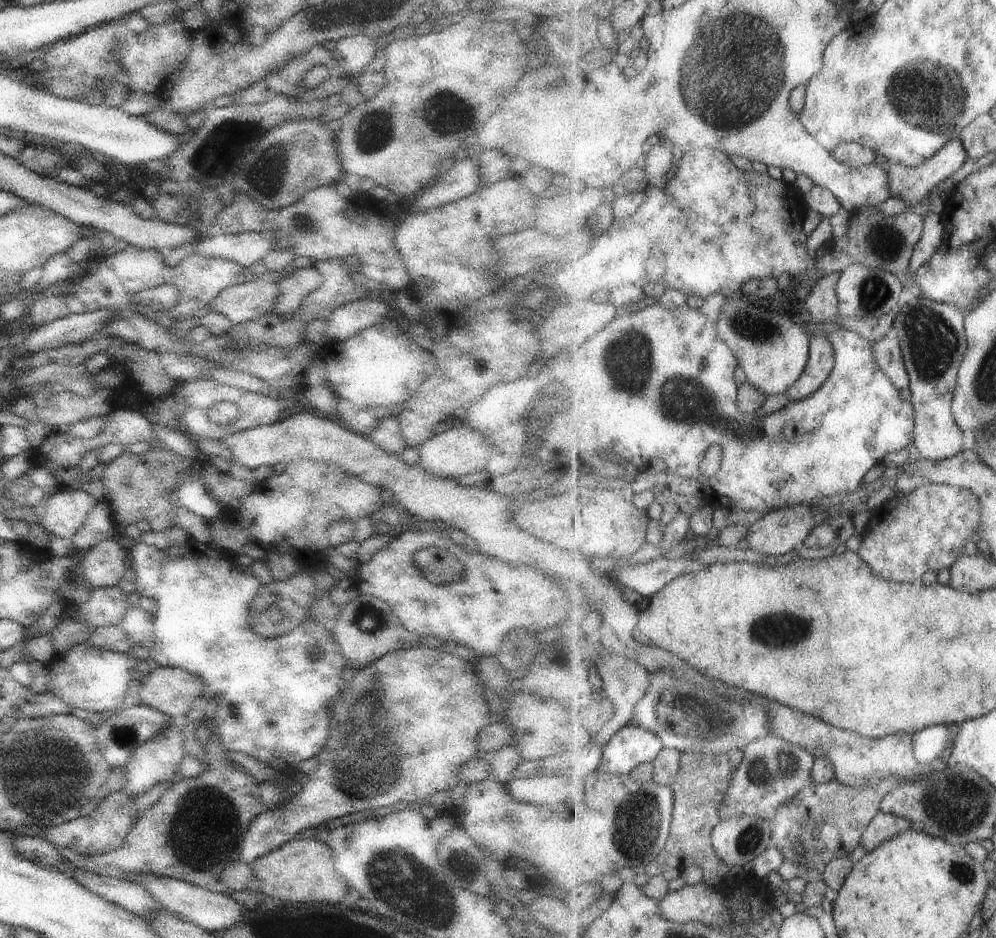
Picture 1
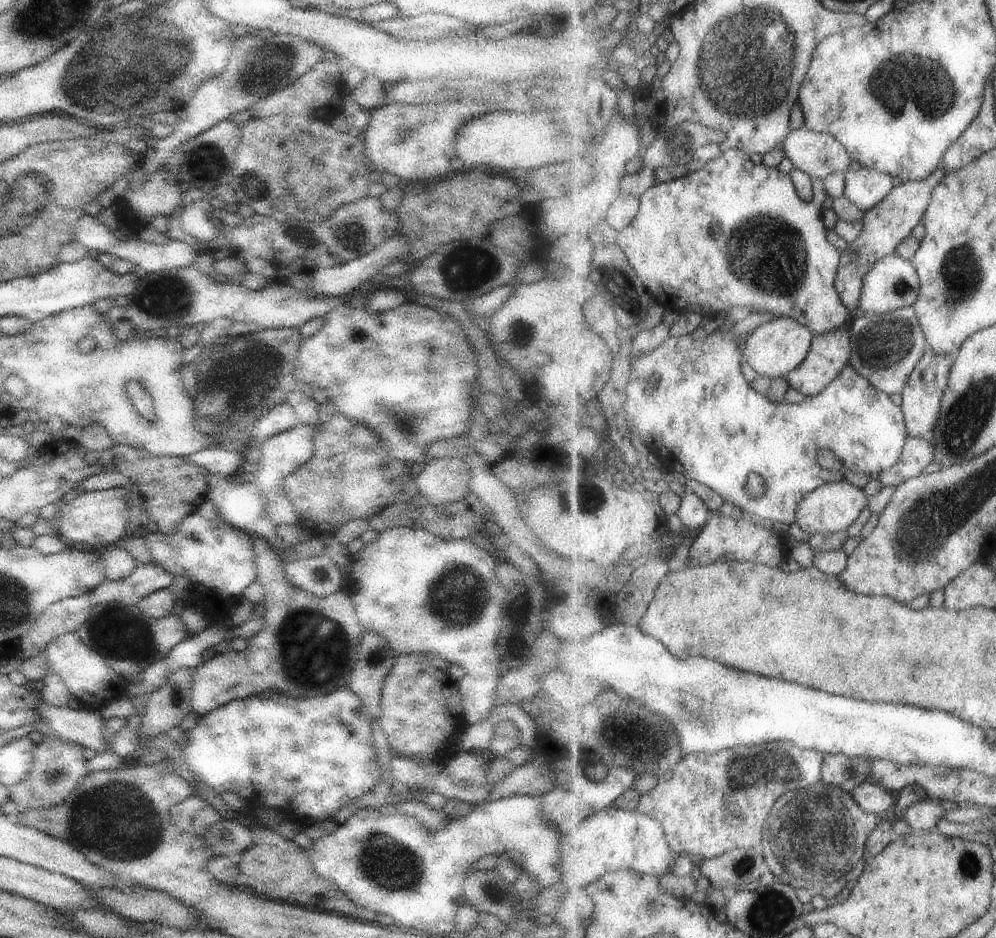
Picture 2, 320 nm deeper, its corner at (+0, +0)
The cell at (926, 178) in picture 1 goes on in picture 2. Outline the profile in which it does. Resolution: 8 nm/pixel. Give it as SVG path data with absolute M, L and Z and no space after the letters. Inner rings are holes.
M940 163L935 172L924 180L902 181L899 186L895 186L894 191L891 192L890 196L887 196L886 200L866 212L862 219L863 232L856 240L847 244L846 249L842 250L842 263L835 280L835 288L838 289L843 304L846 304L852 313L857 314L858 312L859 300L862 299L863 278L867 272L885 256L894 255L899 249L899 244L904 243L922 225L935 188L942 184L948 174L947 166Z

